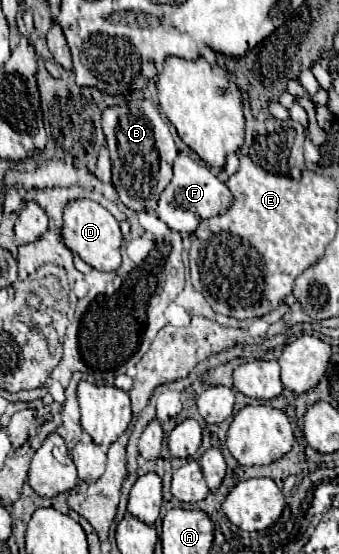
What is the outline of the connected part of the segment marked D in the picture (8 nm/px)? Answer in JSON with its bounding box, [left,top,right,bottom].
[62,198,122,270]

